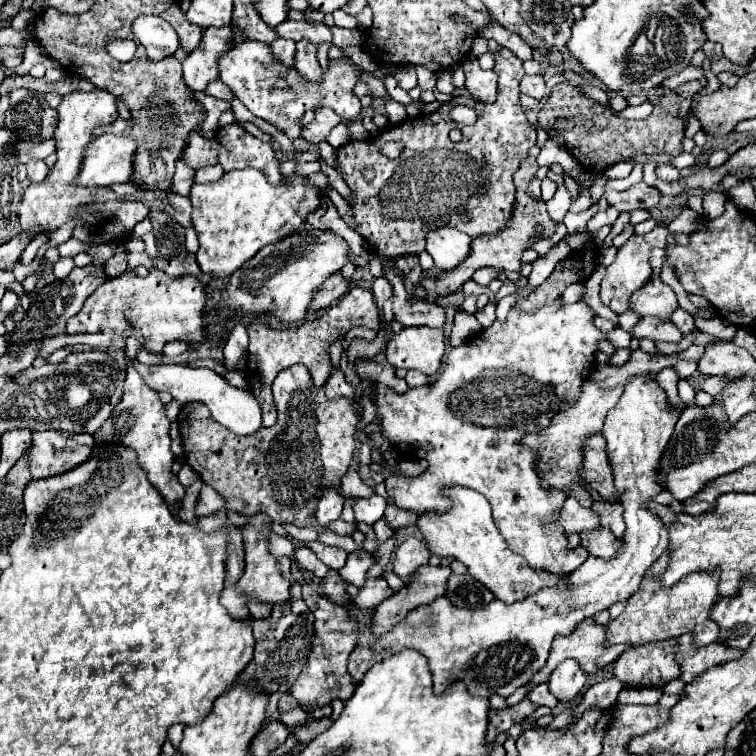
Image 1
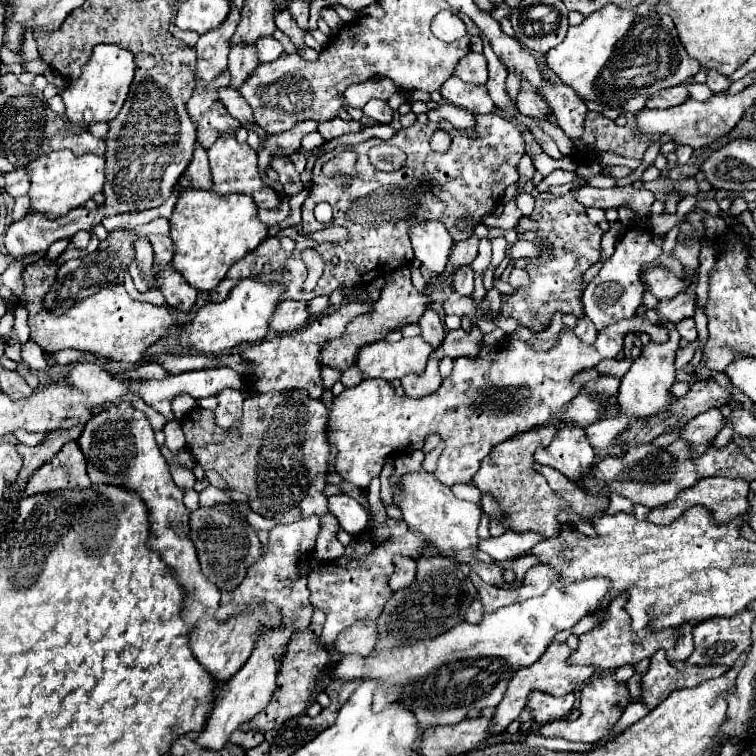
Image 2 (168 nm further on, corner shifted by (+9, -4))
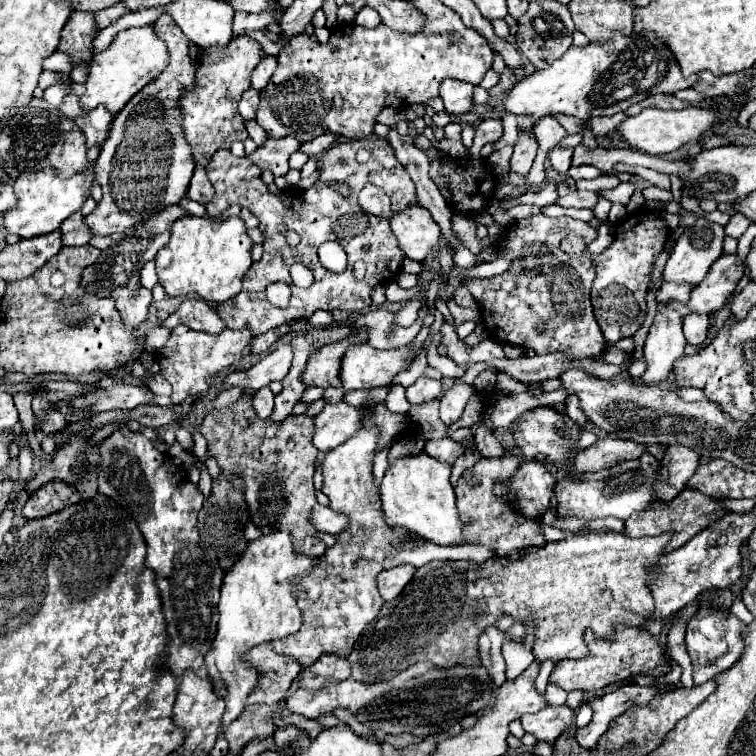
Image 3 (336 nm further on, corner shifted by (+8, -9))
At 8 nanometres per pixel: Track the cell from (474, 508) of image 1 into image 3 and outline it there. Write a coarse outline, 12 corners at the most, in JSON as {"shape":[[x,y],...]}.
{"shape":[[398,458],[380,500],[392,528],[462,544],[450,464]]}

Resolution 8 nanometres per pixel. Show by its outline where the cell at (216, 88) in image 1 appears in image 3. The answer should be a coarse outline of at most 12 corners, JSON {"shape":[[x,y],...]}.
{"shape":[[246,120],[250,138],[260,146],[268,136],[256,124],[256,120]]}

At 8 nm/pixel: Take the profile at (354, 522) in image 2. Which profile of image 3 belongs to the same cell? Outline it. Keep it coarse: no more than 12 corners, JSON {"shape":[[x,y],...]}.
{"shape":[[314,506],[312,520],[318,532],[344,532],[350,526],[346,514]]}

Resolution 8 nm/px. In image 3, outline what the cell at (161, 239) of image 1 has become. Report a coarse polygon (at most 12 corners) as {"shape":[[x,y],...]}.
{"shape":[[186,298],[162,326],[220,332],[226,324],[212,306]]}

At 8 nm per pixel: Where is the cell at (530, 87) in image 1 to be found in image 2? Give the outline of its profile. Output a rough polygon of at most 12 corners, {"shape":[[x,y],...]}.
{"shape":[[519,91],[523,115],[549,121],[549,105],[537,91]]}

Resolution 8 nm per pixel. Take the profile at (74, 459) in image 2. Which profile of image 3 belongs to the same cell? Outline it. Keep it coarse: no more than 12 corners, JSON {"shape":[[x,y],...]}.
{"shape":[[62,480],[38,488],[24,504],[24,518],[58,512],[80,500]]}

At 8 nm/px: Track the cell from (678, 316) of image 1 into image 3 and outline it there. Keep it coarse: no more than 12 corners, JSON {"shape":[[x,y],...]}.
{"shape":[[684,316],[684,336],[698,346],[706,340],[708,316]]}

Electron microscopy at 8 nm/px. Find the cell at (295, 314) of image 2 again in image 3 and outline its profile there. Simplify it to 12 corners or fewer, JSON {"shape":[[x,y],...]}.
{"shape":[[290,322],[252,340],[252,352],[266,352],[280,336],[290,332]]}

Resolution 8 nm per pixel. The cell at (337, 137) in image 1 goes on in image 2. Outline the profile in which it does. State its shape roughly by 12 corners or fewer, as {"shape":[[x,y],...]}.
{"shape":[[315,131],[309,133],[301,143],[303,151],[315,151],[325,141]]}

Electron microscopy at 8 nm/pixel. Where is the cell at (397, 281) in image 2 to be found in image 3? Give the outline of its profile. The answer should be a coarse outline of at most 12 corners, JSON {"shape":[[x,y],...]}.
{"shape":[[368,328],[314,352],[302,374],[308,386],[342,386],[348,346],[368,342]]}

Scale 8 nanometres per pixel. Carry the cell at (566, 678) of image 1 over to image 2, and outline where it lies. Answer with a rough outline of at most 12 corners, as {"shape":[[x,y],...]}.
{"shape":[[533,691],[527,709],[537,725],[563,719],[573,709],[573,693],[553,697]]}

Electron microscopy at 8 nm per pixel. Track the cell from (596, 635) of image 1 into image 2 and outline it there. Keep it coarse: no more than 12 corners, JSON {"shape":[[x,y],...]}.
{"shape":[[551,643],[537,663],[509,679],[489,735],[519,717],[531,691],[561,697],[587,683],[593,667],[567,663],[567,643]]}

